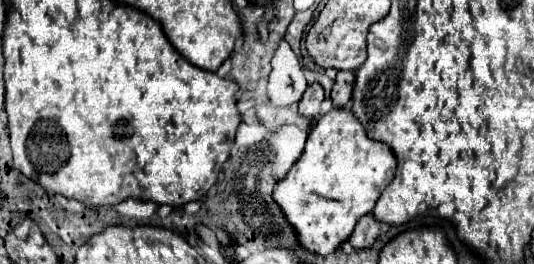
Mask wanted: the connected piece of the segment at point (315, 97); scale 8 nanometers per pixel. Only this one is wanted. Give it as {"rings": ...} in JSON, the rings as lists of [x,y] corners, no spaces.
{"rings":[[[310,84],[298,104],[298,110],[302,116],[308,116],[308,118],[314,118],[320,110],[320,104],[324,100],[324,88],[320,84]]]}

